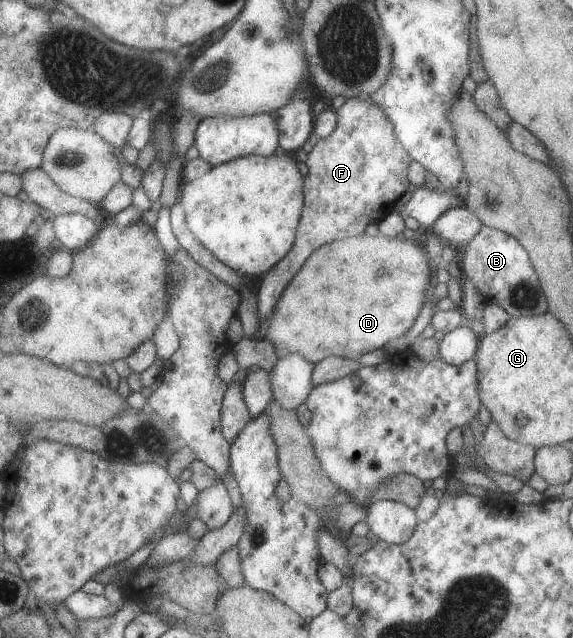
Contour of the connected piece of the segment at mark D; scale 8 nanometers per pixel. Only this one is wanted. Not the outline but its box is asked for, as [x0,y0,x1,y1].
[264,233,433,365]

